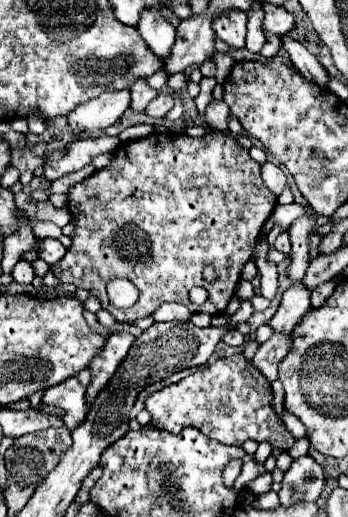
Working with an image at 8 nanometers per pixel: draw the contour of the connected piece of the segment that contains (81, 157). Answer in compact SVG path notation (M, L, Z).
M110 136L72 140L66 144L66 154L62 160L44 164L44 176L48 180L56 180L58 176L62 176L70 170L80 170L84 164L90 164L90 160L94 156L98 156L102 152L112 152L112 150L116 150L116 146L120 146L120 140L110 138Z

